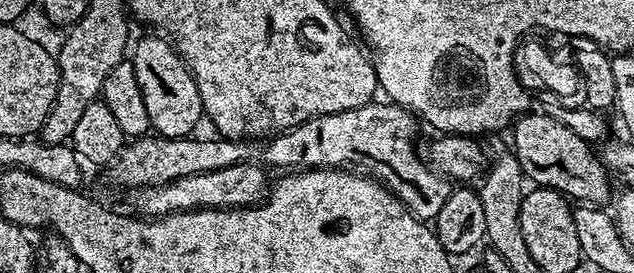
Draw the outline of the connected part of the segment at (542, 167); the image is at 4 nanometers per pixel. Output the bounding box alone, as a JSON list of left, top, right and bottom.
[511,110,610,205]

